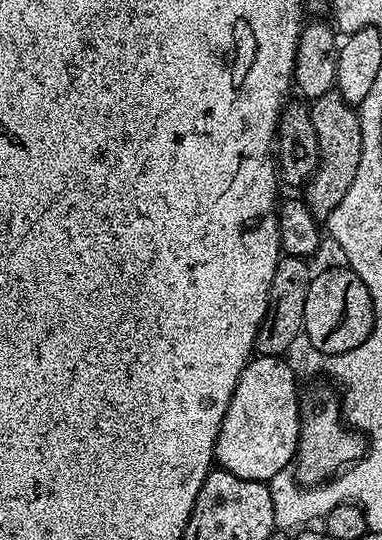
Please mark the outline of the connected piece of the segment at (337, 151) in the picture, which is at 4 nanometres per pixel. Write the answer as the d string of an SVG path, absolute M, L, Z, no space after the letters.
M327 91L322 97L311 100L310 110L314 121L314 133L318 133L320 168L312 174L302 191L302 198L317 220L327 220L328 214L346 197L346 189L354 182L358 160L362 154L362 129L358 129L356 107L348 103L339 91Z

